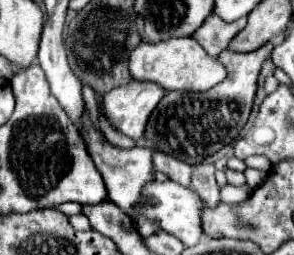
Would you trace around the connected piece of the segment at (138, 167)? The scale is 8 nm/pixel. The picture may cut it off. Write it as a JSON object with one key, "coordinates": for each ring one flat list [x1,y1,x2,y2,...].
{"coordinates":[[89,128,89,142,93,142,93,150,89,150,97,170,101,172,105,186,107,186,107,196,111,202,115,202,121,210,125,210,125,214,129,214,135,222,135,228,141,236,151,236,157,232,157,226,153,226,153,222,149,222,147,218,141,218,141,214,137,214,133,210,133,206,141,204,141,186,149,180,153,180,153,164,151,164,151,156,153,150,143,148,143,146,135,146,131,150,121,150,111,146,109,142,103,142,101,134,95,132,93,128]]}

